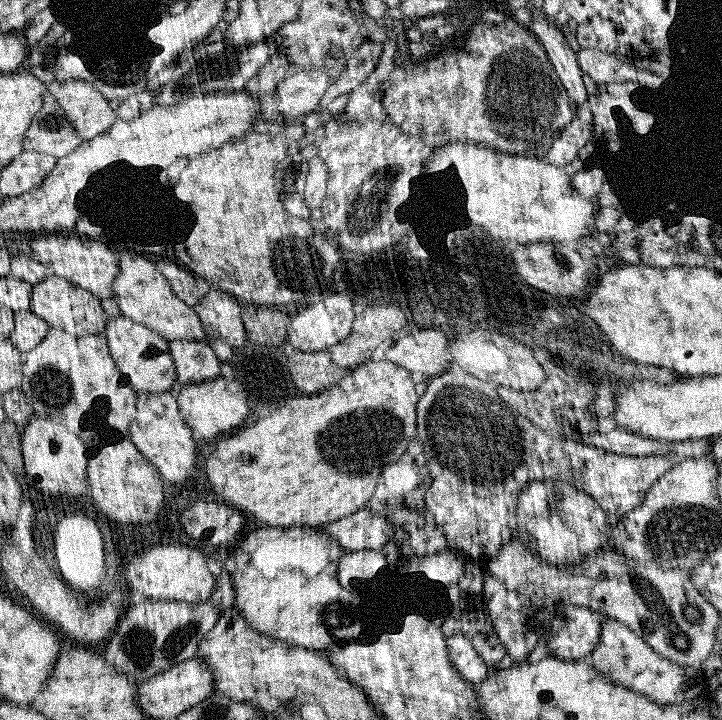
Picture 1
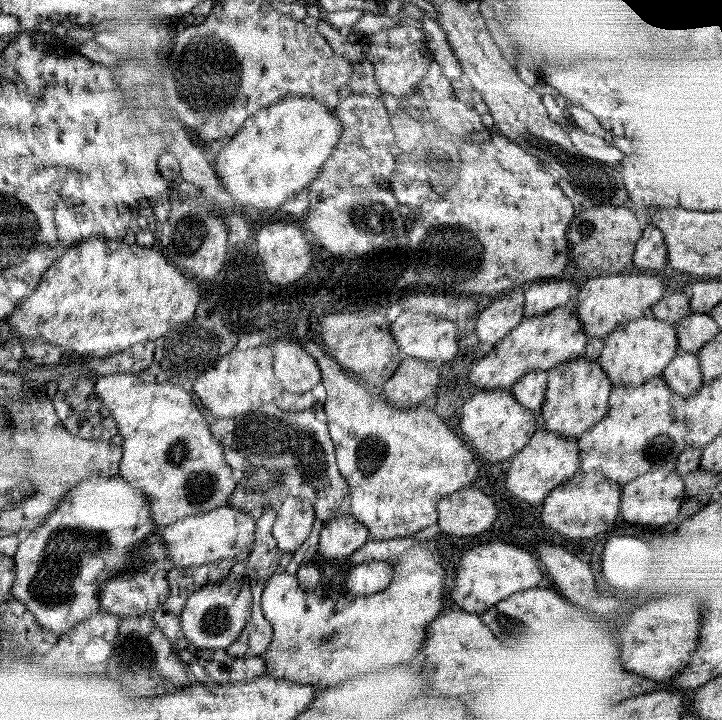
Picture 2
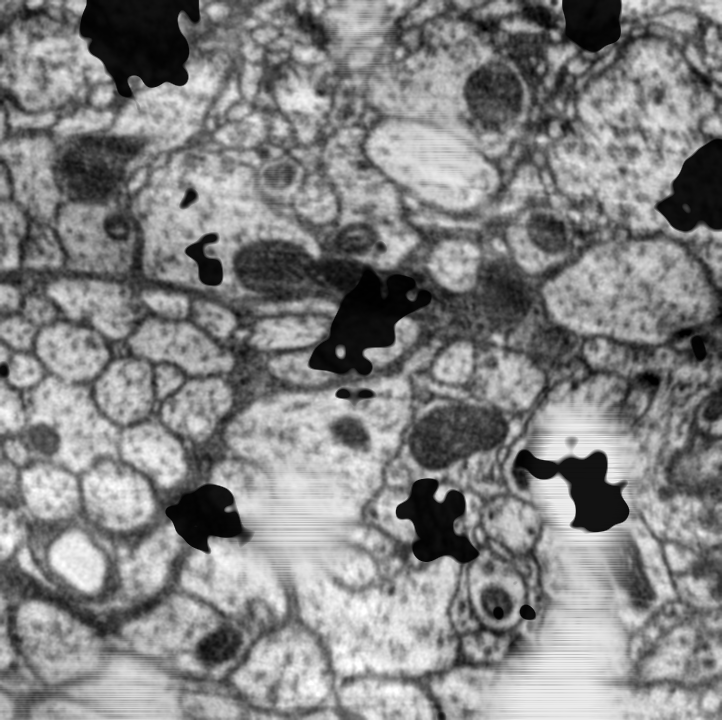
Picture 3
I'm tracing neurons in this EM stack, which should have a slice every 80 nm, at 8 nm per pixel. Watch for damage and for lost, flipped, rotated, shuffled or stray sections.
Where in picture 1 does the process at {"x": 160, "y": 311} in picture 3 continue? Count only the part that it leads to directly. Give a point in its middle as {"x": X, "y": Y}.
{"x": 188, "y": 289}

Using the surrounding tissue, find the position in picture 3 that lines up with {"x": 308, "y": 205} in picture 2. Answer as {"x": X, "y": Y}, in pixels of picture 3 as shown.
{"x": 423, "y": 222}

